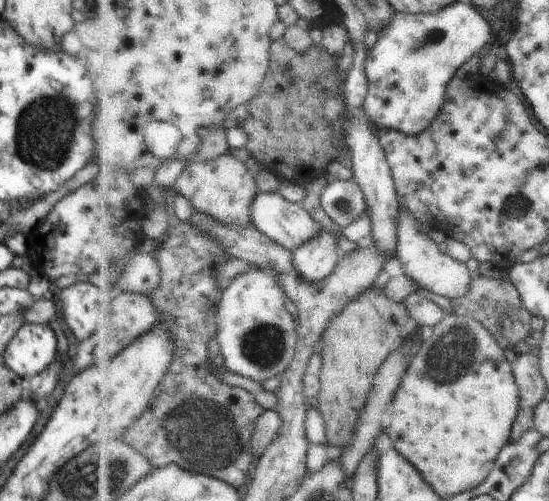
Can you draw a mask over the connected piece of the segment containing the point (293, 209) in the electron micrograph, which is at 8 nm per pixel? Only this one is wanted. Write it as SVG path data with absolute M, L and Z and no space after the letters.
M259 192L258 199L254 201L253 219L262 233L272 237L278 245L290 251L298 251L302 245L310 245L310 241L314 241L314 237L318 237L322 231L318 221L312 217L311 211L308 211L300 201L288 201L282 193Z

